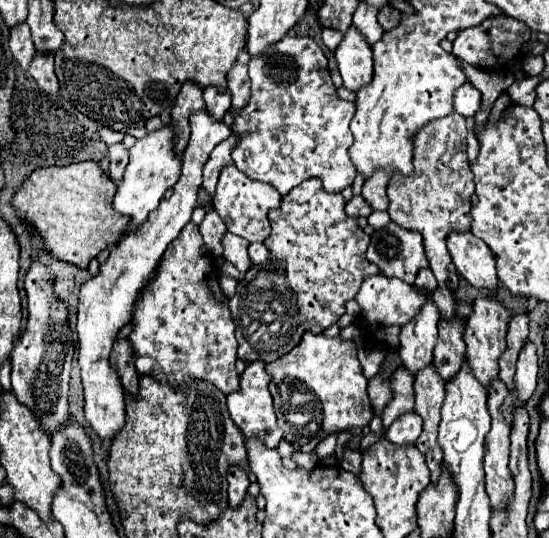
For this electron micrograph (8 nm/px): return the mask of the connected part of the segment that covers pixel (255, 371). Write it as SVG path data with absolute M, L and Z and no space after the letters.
M253 361L247 363L245 371L239 375L239 389L227 395L227 407L231 413L231 419L235 425L241 429L243 435L255 435L259 441L267 443L267 447L277 447L283 439L283 431L279 429L275 421L275 411L273 411L273 399L269 393L269 375L265 373L265 363L263 361Z

